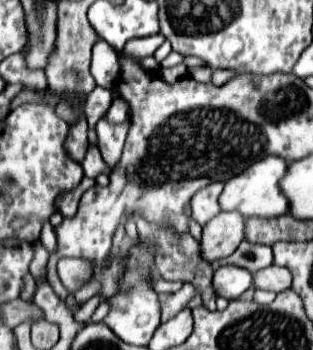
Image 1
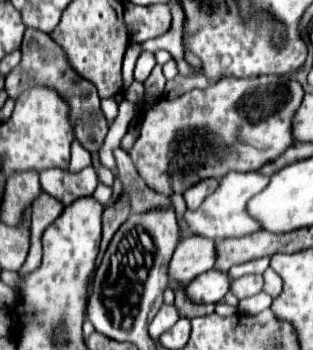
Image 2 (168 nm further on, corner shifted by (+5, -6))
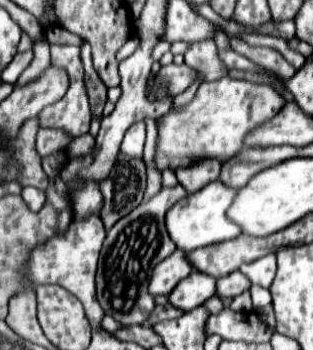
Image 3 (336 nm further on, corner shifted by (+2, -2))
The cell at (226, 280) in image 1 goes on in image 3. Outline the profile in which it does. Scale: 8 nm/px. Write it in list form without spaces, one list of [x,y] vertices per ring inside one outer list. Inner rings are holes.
[[[191,271],[191,275],[181,279],[173,293],[169,293],[169,303],[181,311],[189,311],[203,305],[211,295],[215,295],[215,279]]]

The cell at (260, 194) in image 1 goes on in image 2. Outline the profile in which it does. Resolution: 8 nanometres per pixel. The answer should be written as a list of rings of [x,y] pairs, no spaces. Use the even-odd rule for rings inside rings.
[[[258,171],[248,173],[230,173],[226,175],[218,189],[204,199],[204,203],[196,211],[186,211],[184,219],[194,235],[206,235],[210,239],[228,239],[228,237],[242,237],[254,231],[260,231],[262,225],[248,213],[248,201],[260,193],[270,181],[270,175],[262,175]]]

